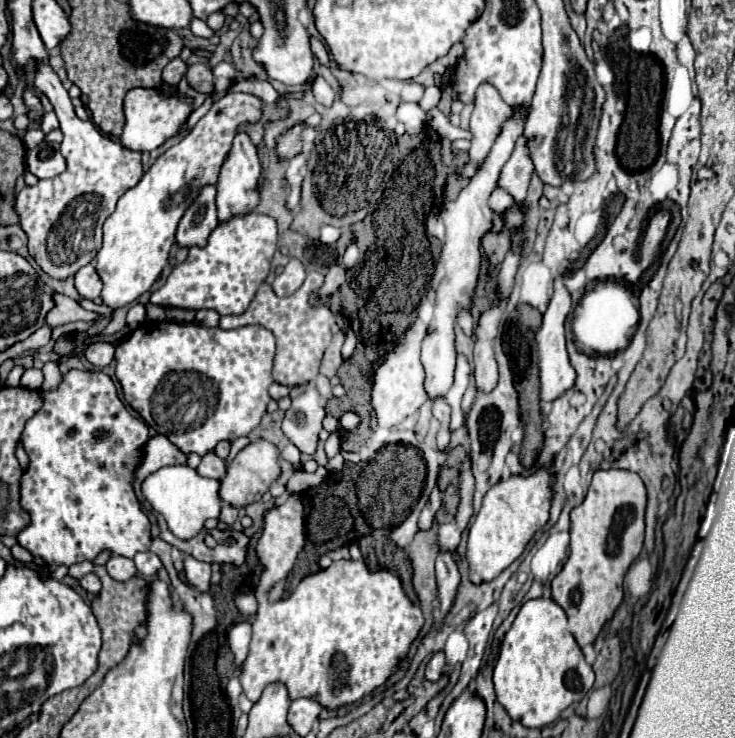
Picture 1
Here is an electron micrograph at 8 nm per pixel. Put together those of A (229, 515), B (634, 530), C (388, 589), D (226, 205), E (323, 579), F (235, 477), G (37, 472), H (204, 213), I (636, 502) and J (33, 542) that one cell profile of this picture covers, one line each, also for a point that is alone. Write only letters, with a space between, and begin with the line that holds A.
A
B I
C E
D
F
G J
H

